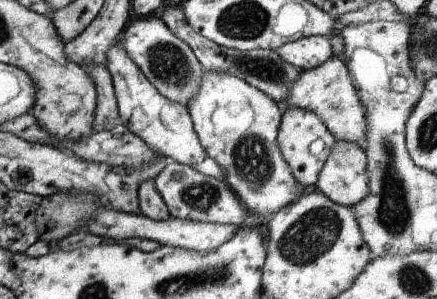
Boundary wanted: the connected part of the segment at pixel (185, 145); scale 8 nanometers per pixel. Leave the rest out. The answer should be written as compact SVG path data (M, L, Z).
M117 41L108 50L108 70L112 73L116 98L118 99L119 111L123 119L122 127L130 128L136 136L140 136L143 142L152 146L156 154L162 154L164 158L180 162L196 168L214 178L225 179L224 170L218 166L218 163L212 156L206 152L196 132L193 118L189 107L168 100L150 80L144 71L128 56L126 48Z

